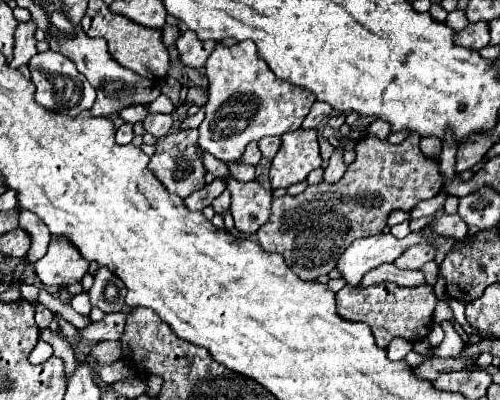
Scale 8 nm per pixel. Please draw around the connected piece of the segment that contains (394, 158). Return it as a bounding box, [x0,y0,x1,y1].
[256,132,444,280]

